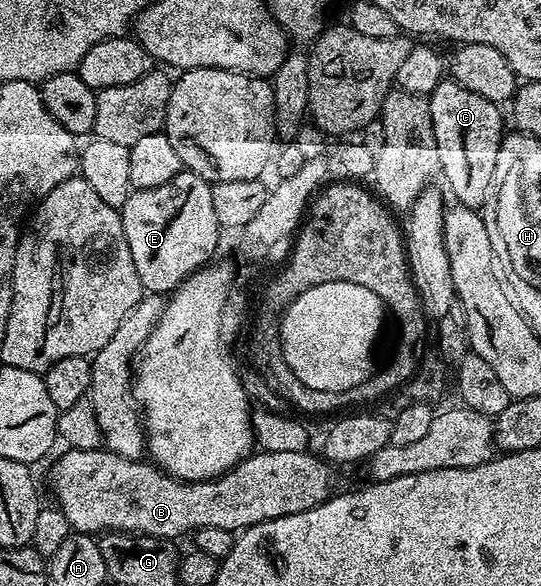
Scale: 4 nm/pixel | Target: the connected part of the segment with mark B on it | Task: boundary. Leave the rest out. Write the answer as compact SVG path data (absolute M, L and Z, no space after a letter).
M68 448L63 452L65 454L52 466L52 494L56 497L55 505L65 514L71 529L78 534L99 536L105 532L119 532L146 538L180 540L183 534L191 535L202 528L226 528L233 532L243 532L259 522L294 512L306 512L325 502L333 493L333 467L305 451L252 452L227 474L207 482L182 482L179 478L171 478L151 461L118 456L103 448Z

